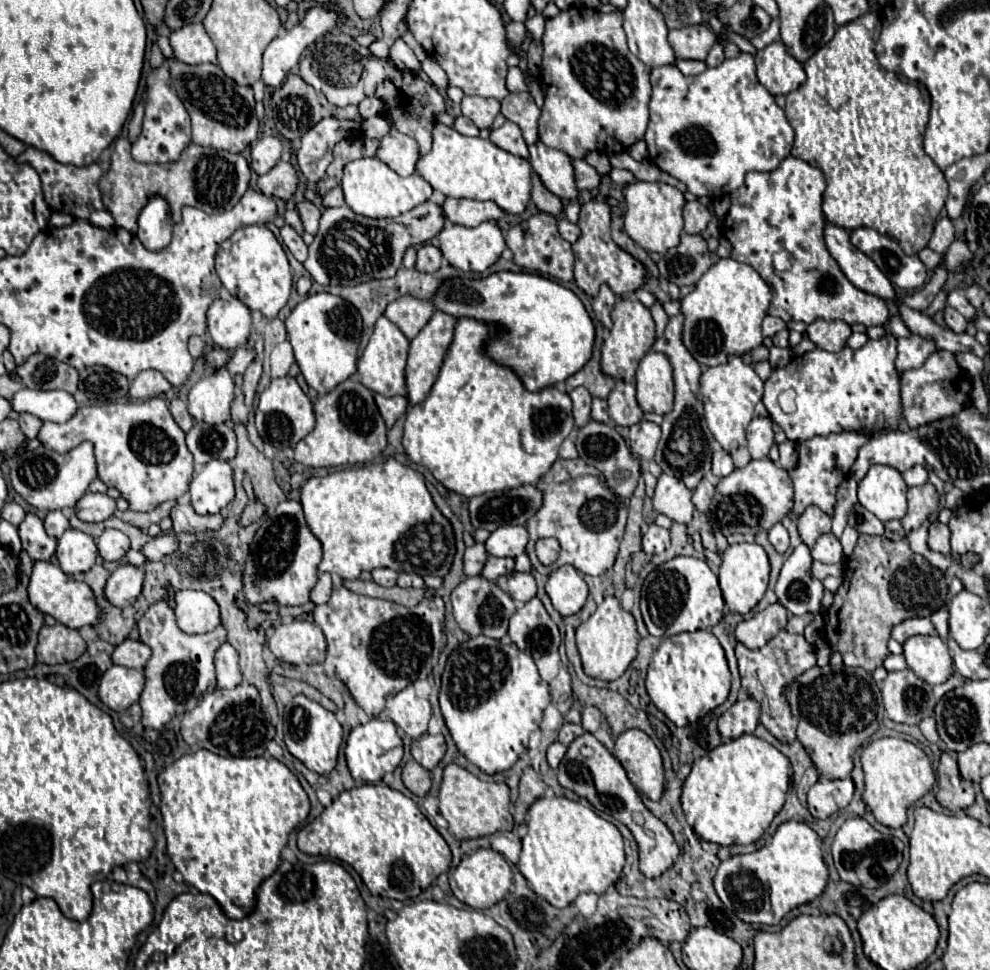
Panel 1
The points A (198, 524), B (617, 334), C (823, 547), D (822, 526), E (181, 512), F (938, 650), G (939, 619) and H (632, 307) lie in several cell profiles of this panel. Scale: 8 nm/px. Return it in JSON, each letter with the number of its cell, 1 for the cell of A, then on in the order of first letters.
{"A":1,"B":2,"C":3,"D":4,"E":1,"F":5,"G":6,"H":2}

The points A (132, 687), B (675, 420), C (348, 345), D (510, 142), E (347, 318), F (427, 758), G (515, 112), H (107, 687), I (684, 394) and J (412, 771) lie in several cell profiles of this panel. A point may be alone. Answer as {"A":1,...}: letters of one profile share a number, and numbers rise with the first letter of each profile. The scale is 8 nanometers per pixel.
{"A":1,"B":2,"C":3,"D":4,"E":3,"F":5,"G":6,"H":1,"I":2,"J":7}

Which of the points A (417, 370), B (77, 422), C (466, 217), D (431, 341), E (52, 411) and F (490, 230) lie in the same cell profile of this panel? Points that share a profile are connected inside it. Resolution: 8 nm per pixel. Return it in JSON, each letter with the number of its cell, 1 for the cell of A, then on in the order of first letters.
{"A":1,"B":2,"C":3,"D":1,"E":4,"F":5}

